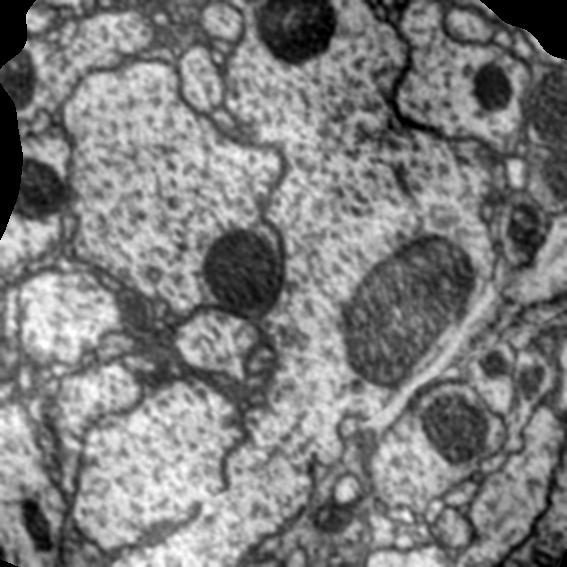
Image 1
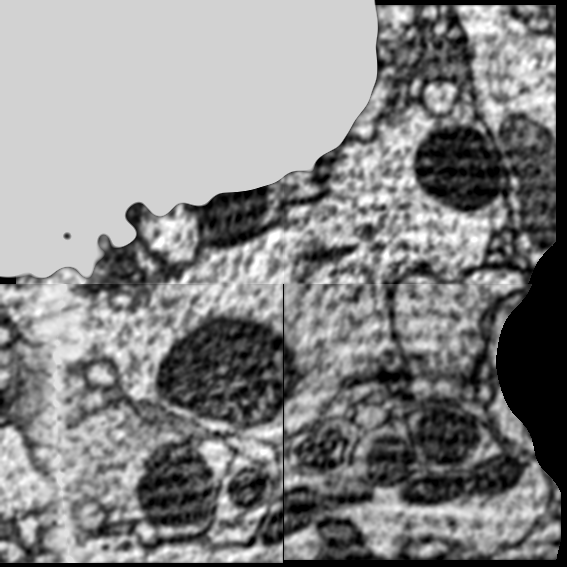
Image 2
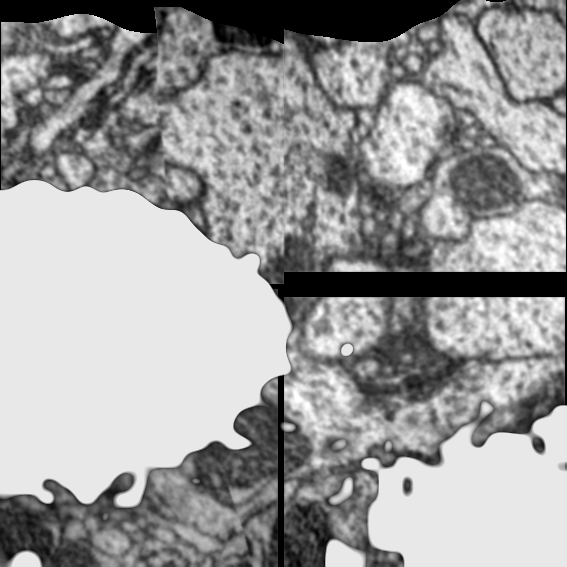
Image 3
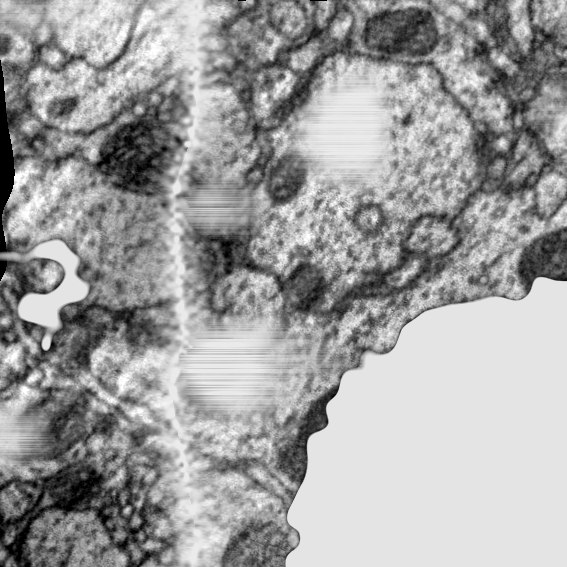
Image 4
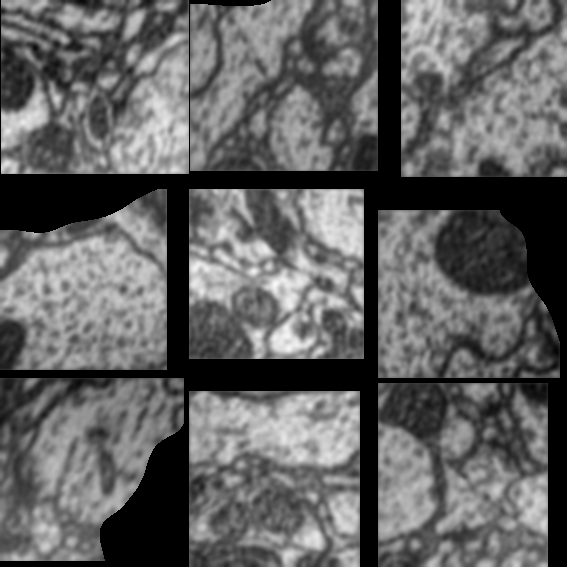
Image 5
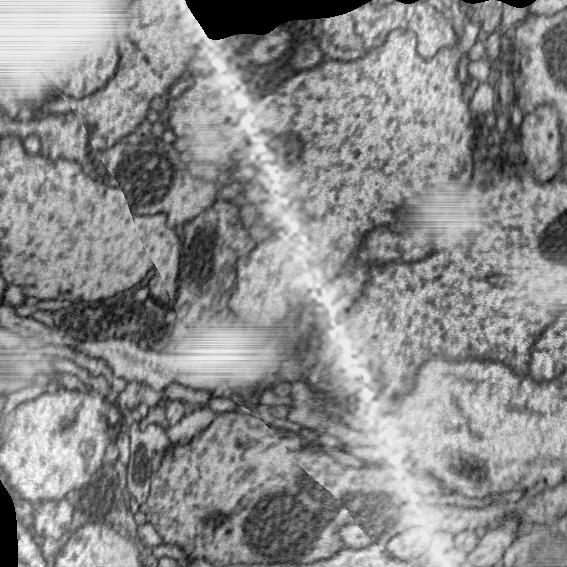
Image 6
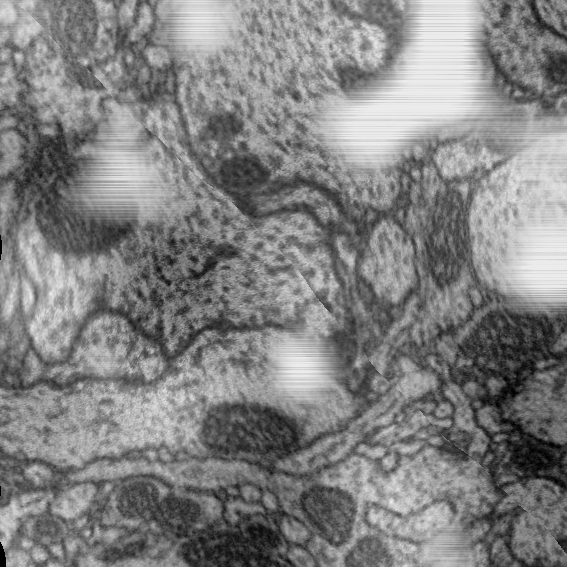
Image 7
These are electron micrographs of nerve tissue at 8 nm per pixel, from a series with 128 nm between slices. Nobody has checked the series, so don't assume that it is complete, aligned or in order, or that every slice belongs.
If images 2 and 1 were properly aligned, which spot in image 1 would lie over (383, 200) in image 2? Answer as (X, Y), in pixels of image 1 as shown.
(308, 106)

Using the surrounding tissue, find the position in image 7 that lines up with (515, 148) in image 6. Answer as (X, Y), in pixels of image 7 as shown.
(125, 91)

